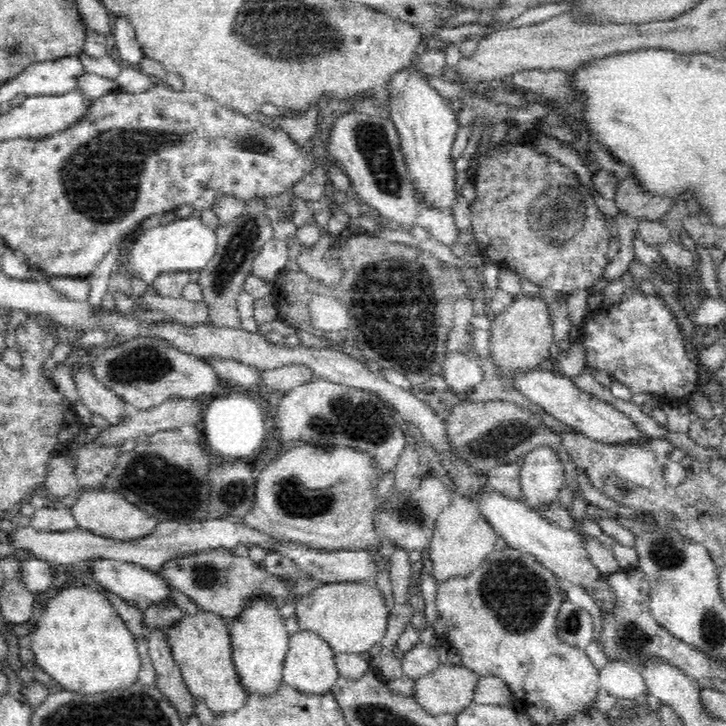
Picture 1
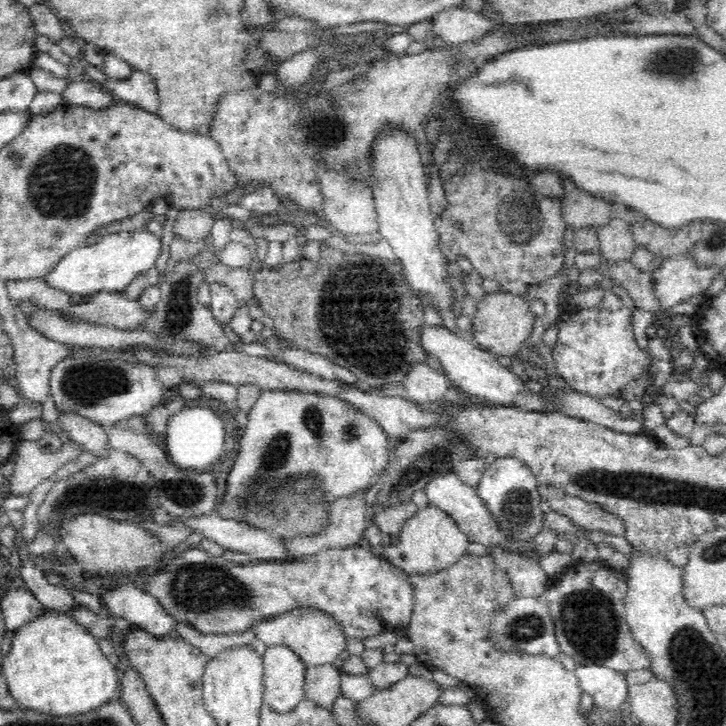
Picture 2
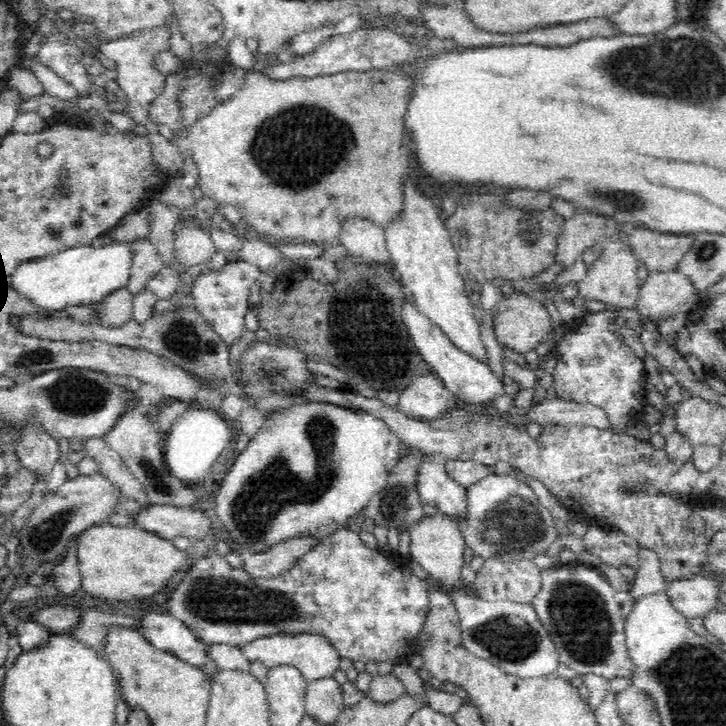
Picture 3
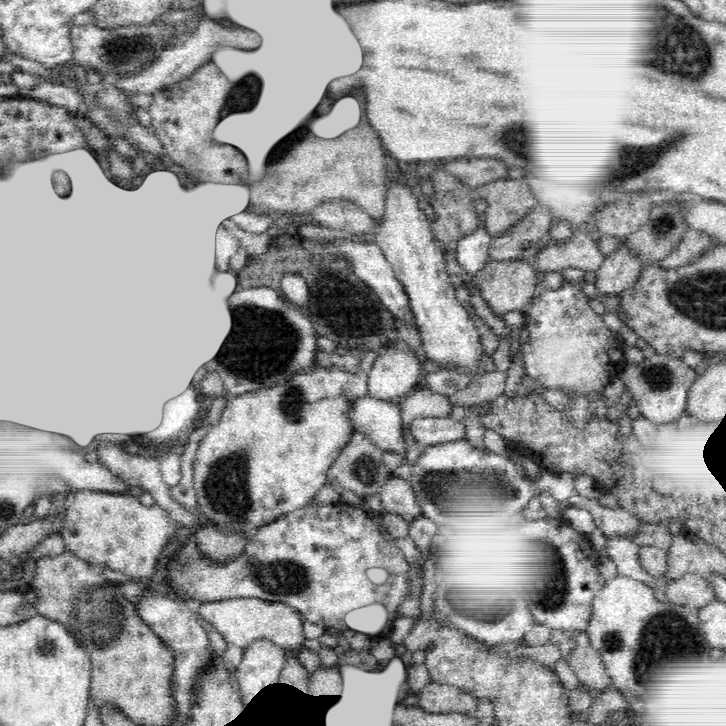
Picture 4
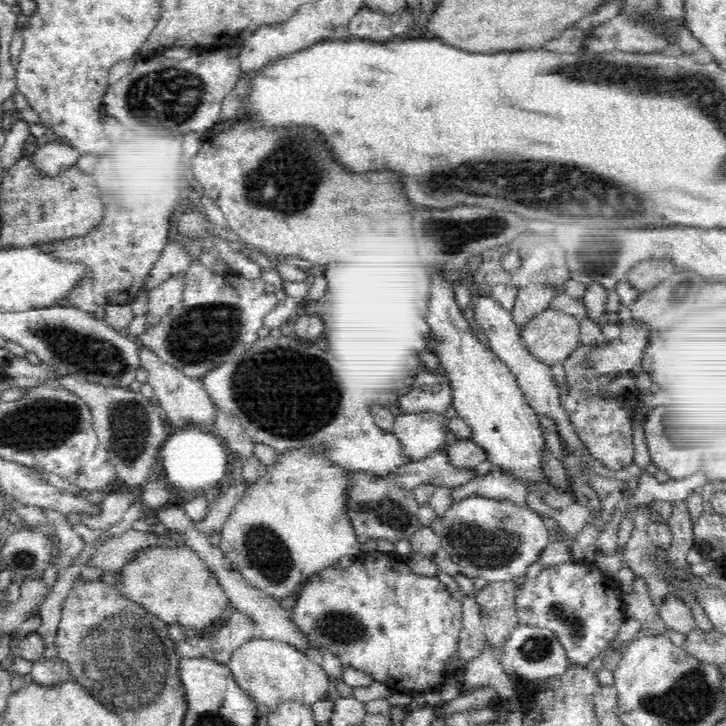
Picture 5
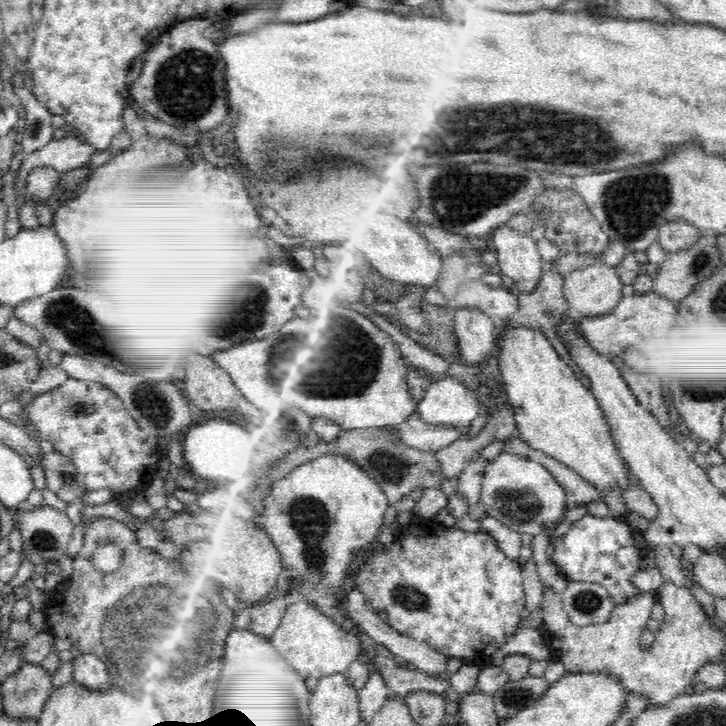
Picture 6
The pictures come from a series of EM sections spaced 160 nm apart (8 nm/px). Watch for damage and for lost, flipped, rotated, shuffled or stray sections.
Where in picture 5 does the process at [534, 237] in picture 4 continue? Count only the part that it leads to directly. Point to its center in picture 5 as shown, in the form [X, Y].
[533, 299]

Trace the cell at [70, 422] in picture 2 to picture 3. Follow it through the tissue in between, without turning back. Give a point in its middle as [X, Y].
[110, 463]

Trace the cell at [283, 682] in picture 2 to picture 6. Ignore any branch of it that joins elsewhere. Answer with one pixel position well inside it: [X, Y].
[334, 707]

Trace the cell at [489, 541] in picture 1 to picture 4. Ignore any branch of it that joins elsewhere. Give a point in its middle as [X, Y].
[398, 496]

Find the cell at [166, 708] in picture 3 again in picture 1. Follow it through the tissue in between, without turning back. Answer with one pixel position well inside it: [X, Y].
[201, 642]

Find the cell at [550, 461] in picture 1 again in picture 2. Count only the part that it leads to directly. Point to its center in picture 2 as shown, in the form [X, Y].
[509, 487]

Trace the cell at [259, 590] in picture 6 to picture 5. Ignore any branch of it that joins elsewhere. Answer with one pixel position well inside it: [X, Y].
[170, 582]

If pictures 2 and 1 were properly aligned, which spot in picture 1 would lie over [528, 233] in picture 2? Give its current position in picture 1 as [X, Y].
[569, 241]

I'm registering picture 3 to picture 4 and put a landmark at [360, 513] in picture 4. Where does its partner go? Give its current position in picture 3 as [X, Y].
[390, 556]

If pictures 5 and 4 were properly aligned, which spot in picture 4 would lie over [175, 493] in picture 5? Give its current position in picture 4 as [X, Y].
[145, 450]

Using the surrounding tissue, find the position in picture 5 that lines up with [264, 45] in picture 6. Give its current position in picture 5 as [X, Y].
[245, 70]

